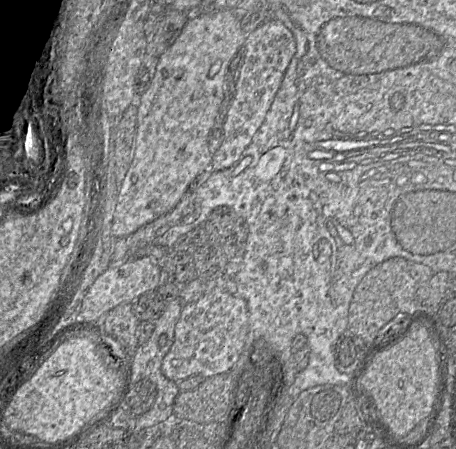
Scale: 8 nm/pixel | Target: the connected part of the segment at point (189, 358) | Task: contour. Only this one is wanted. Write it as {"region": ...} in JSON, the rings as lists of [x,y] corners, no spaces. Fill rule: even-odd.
{"region":[[[221,280],[210,283],[202,297],[184,305],[175,327],[174,342],[162,361],[163,375],[174,382],[191,376],[209,378],[230,372],[245,352],[248,335],[246,301],[223,289]]]}

